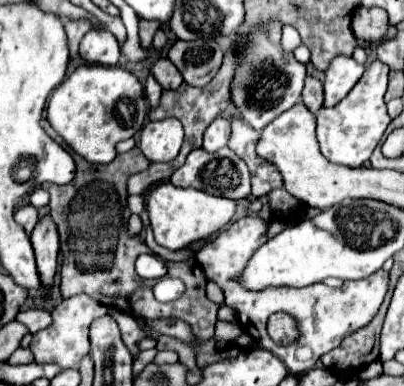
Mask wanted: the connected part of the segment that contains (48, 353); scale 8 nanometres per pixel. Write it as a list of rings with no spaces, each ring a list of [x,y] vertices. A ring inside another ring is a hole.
[[[75,295],[69,299],[63,299],[53,309],[53,325],[35,333],[31,341],[31,351],[35,355],[37,363],[55,363],[61,369],[77,367],[79,361],[89,353],[89,325],[93,319],[103,315],[103,305],[87,295]]]

